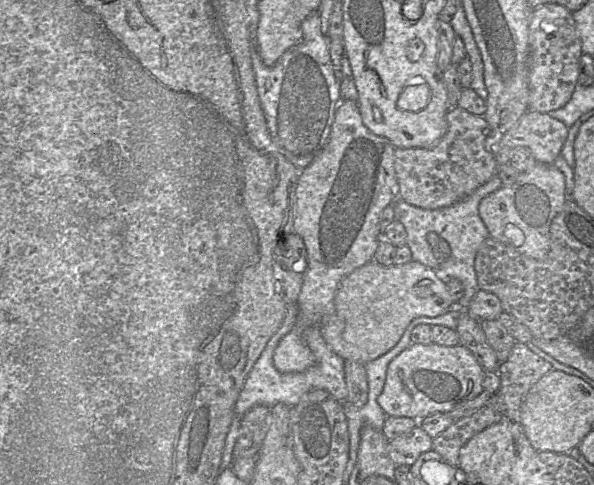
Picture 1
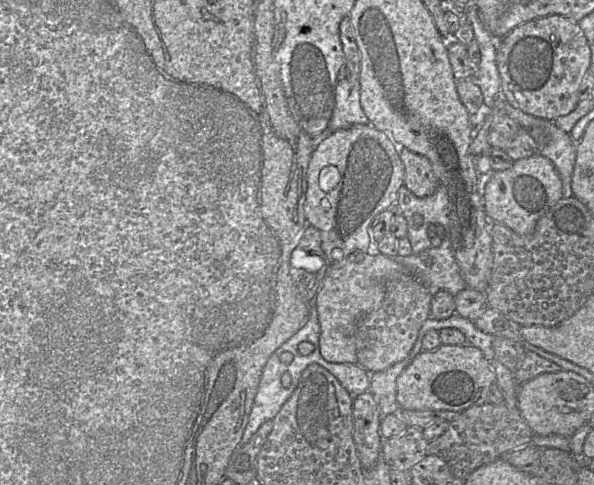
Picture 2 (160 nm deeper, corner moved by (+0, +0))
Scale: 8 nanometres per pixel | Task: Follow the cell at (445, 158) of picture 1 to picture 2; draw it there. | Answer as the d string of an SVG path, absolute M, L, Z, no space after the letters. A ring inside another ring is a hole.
M399 148L399 157L404 167L404 186L419 198L432 195L439 181L430 161L406 148Z

